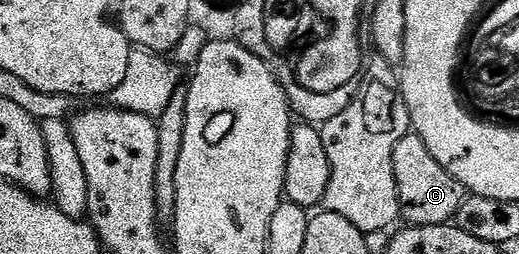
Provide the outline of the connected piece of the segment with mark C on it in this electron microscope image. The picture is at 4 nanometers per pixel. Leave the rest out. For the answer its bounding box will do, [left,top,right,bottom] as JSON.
[392,134,468,227]

